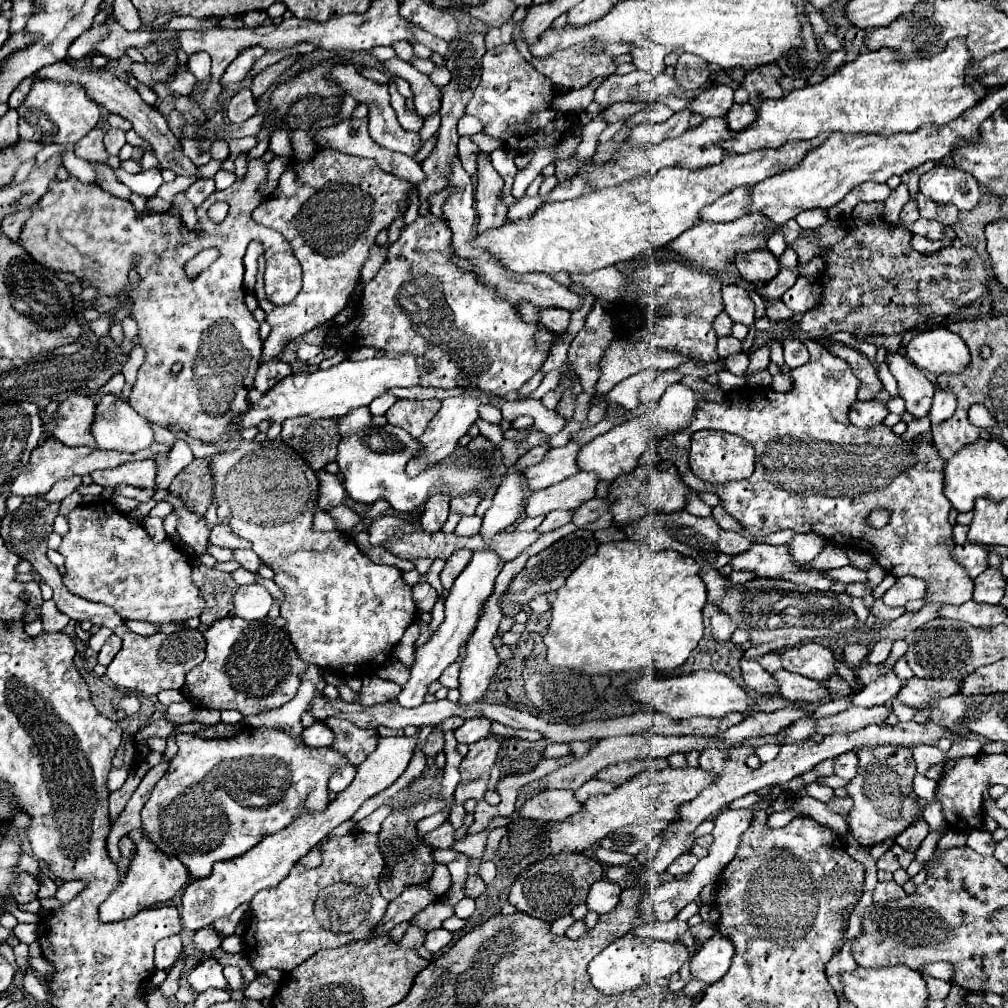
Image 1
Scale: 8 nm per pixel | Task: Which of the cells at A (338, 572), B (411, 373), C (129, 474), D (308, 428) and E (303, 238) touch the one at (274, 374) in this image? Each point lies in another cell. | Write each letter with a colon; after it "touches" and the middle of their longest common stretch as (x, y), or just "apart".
A: touches (254, 376)
B: touches (278, 382)
C: apart
D: apart
E: touches (268, 360)

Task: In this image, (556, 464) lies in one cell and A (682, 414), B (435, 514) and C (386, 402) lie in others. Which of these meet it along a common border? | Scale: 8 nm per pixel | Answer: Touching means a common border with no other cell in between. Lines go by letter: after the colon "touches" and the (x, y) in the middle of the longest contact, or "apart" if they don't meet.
A: touches (576, 459)
B: apart
C: apart

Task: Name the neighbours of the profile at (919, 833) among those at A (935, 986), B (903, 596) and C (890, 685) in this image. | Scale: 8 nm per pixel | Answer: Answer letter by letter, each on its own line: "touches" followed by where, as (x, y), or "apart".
A: apart
B: apart
C: apart

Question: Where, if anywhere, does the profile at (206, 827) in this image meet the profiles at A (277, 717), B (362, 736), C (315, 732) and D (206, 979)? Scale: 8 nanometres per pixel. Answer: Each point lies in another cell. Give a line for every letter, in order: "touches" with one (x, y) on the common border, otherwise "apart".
A: touches (280, 730)
B: touches (341, 754)
C: touches (314, 747)
D: apart

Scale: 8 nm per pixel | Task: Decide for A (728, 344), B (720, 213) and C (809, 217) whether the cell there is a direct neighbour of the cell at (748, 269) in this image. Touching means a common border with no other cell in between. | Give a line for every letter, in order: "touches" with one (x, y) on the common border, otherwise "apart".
A: apart
B: apart
C: apart

